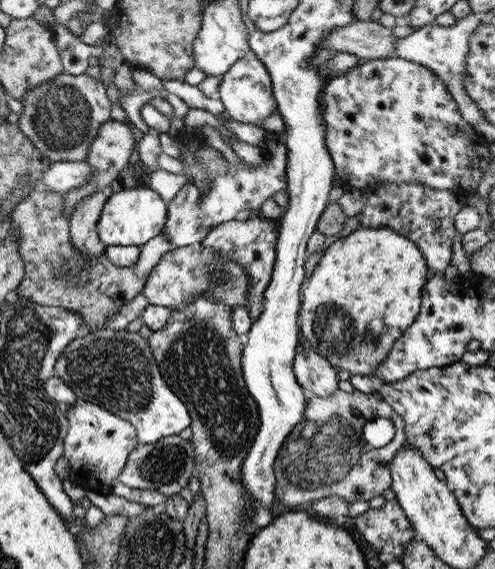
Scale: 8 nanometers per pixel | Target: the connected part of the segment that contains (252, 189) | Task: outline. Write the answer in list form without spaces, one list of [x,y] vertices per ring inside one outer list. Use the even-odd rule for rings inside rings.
[[[266,131],[265,146],[261,148],[261,156],[265,157],[263,164],[245,167],[232,167],[209,145],[205,144],[195,151],[195,158],[210,172],[212,183],[204,192],[199,192],[193,184],[184,184],[175,196],[166,203],[166,221],[162,234],[168,238],[171,247],[184,247],[201,239],[210,228],[225,221],[238,218],[247,210],[257,210],[265,200],[269,200],[275,192],[285,190],[285,159],[284,131]]]

